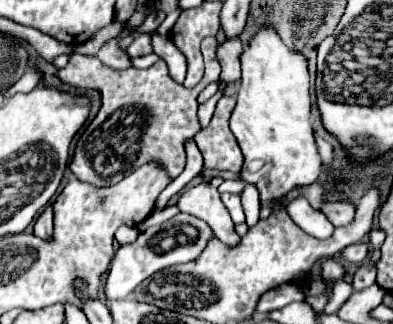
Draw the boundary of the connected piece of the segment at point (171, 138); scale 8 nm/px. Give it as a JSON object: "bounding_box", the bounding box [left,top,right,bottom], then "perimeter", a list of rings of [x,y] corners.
{"bounding_box":[58,37,220,187],"perimeter":[[[206,37],[202,45],[204,55],[204,77],[202,81],[186,89],[170,79],[166,63],[160,59],[148,69],[108,69],[96,57],[72,53],[64,69],[58,71],[58,79],[76,89],[96,89],[100,93],[102,105],[96,117],[80,135],[74,157],[70,159],[70,171],[82,183],[92,183],[94,187],[110,187],[126,177],[130,169],[142,167],[156,159],[160,167],[168,171],[168,177],[176,179],[186,165],[184,141],[196,135],[196,97],[210,83],[220,83],[220,63],[216,61],[216,37]]]}

